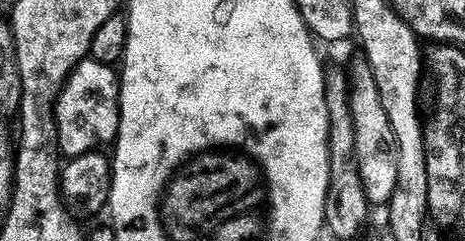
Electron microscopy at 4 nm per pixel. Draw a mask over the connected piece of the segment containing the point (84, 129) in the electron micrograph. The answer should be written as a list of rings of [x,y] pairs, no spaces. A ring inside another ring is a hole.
[[[88,57],[79,60],[79,64],[71,70],[59,95],[55,98],[55,129],[57,131],[58,150],[64,156],[83,155],[87,151],[102,148],[102,143],[114,144],[115,134],[119,128],[119,76],[111,65],[100,65]]]

